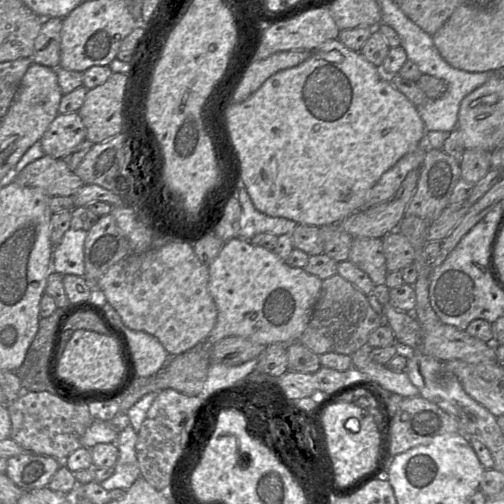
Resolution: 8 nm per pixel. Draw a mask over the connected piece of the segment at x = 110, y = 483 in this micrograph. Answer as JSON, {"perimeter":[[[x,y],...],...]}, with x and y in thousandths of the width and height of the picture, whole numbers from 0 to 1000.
{"perimeter":[[[260,843],[234,861],[232,887],[236,909],[230,917],[226,940],[198,958],[204,970],[254,972],[272,948],[280,944],[276,917],[270,901],[274,861]]]}

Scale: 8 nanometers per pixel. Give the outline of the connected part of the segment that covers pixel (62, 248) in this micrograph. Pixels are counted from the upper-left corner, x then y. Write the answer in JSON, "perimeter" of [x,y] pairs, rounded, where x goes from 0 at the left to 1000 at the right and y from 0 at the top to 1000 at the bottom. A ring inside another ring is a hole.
{"perimeter":[[[137,452],[119,482],[107,490],[103,518],[107,538],[119,546],[167,548],[167,478],[169,456]]]}

